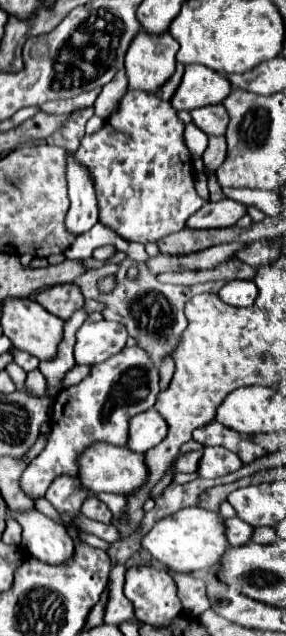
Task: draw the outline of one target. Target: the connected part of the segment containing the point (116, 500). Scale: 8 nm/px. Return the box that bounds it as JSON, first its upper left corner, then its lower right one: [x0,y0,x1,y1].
[95,493,127,517]

